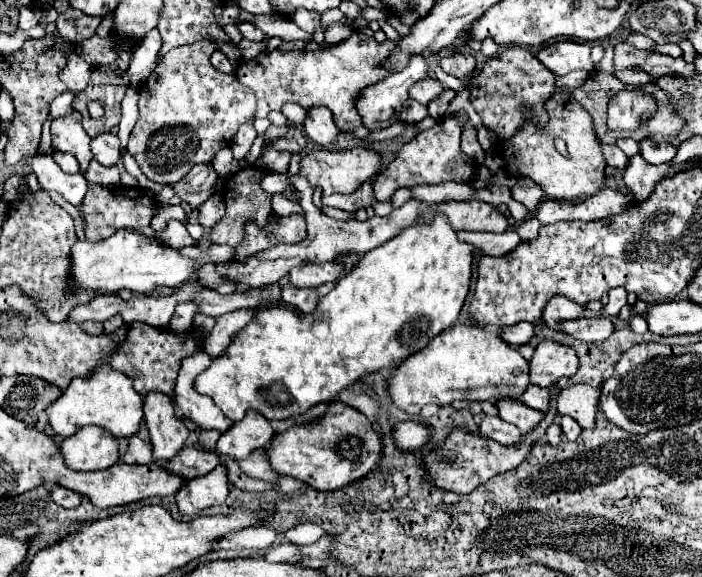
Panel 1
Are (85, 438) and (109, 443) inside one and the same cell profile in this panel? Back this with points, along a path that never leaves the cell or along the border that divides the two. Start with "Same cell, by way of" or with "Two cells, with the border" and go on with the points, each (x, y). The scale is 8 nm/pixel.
Same cell, by way of (88, 443), (91, 452)

